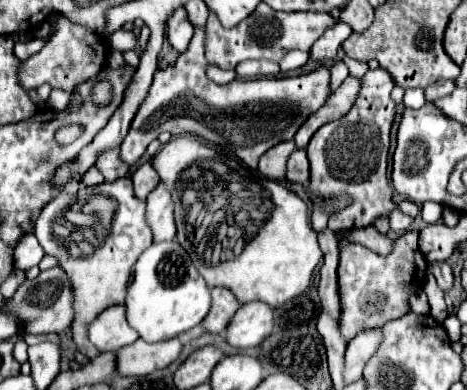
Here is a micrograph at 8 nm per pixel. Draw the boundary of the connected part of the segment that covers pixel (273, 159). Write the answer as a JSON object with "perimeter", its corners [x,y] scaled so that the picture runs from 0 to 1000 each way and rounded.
{"perimeter":[[[606,364],[606,369],[593,369],[589,379],[576,379],[555,405],[555,441],[572,456],[606,467],[610,462],[610,421],[627,385],[632,385],[627,364]]]}

